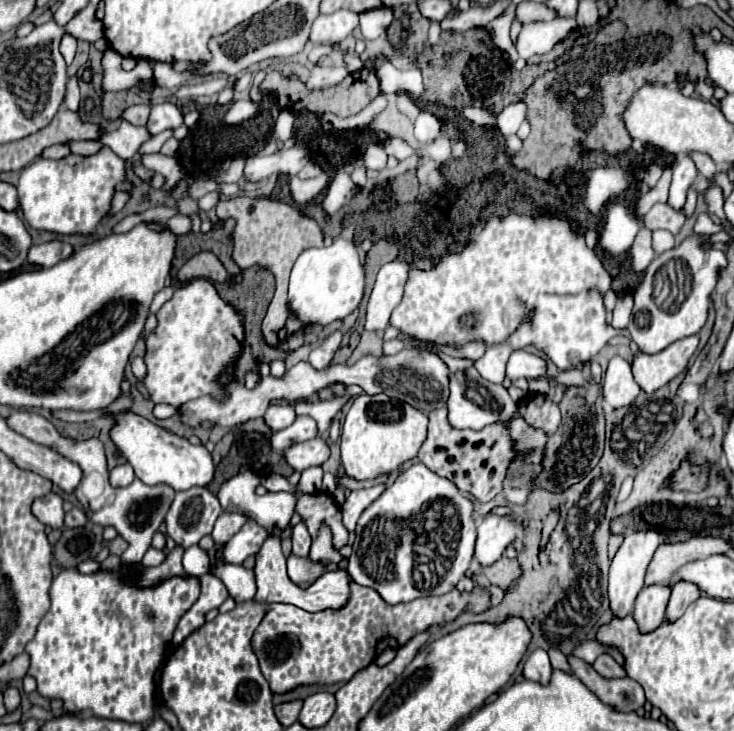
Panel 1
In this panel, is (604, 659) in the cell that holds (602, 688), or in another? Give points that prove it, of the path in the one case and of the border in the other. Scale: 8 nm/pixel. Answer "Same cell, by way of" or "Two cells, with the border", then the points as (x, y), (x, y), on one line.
Two cells, with the border (591, 665), (602, 677), (605, 677), (606, 679), (627, 676)

